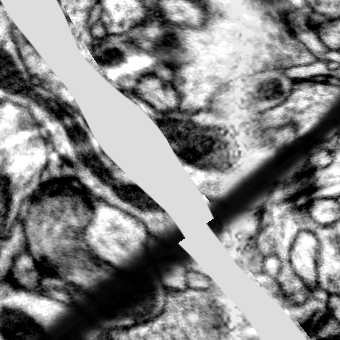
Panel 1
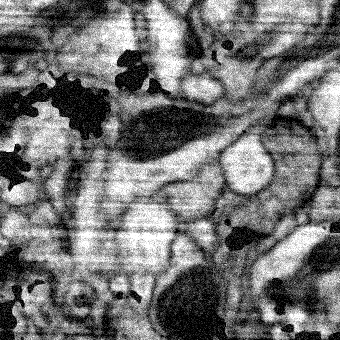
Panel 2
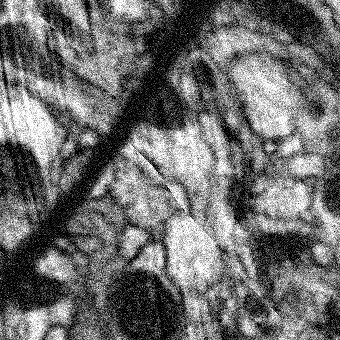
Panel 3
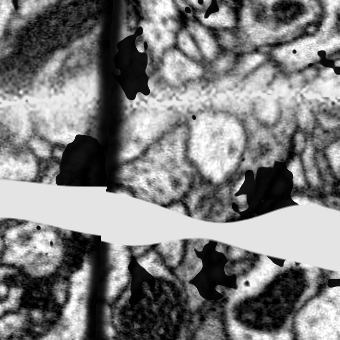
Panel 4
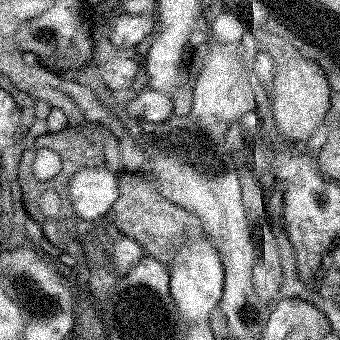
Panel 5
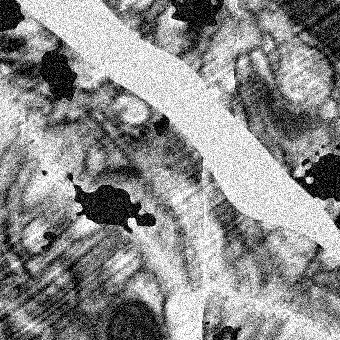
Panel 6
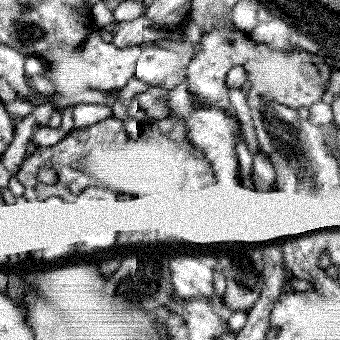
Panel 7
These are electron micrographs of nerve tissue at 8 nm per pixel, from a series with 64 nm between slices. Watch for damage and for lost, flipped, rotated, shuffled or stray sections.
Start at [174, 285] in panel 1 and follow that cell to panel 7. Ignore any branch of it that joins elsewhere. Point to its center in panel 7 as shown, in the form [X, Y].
[202, 323]

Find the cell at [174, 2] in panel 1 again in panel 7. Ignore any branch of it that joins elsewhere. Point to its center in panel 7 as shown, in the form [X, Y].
[129, 10]

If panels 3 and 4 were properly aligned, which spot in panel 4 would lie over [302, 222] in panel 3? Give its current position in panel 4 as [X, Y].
[15, 263]

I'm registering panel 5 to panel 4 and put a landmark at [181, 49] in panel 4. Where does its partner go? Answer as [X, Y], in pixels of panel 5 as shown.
[145, 90]

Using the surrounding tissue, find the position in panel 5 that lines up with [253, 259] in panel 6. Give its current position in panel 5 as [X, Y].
[276, 247]

